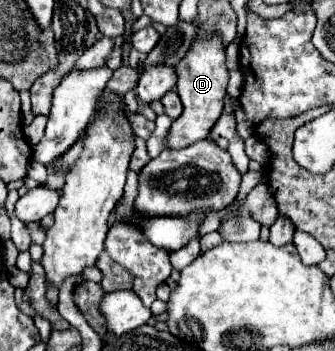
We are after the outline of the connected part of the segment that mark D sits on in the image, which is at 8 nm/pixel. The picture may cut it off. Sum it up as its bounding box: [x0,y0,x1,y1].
[166,25,228,147]

